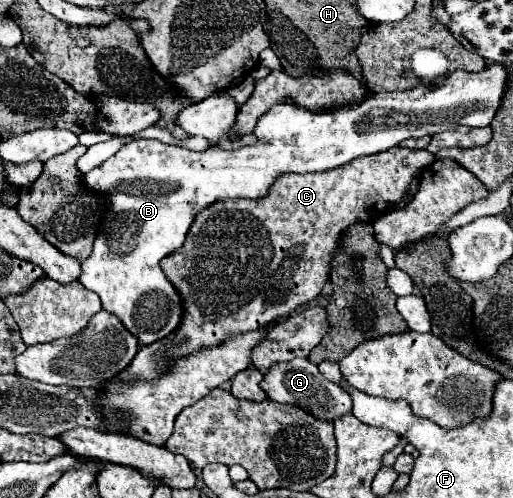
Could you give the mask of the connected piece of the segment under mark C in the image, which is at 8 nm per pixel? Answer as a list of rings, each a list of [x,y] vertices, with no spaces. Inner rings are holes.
[[[392,147],[384,153],[354,159],[350,161],[350,165],[338,167],[334,171],[304,175],[282,173],[270,185],[266,197],[224,199],[196,213],[194,223],[186,233],[184,245],[176,249],[176,253],[170,253],[160,261],[164,275],[180,295],[184,309],[182,321],[164,339],[140,347],[140,351],[132,359],[132,365],[118,373],[116,379],[136,381],[140,377],[142,381],[150,383],[164,375],[170,369],[170,363],[178,357],[182,359],[202,349],[218,347],[236,335],[258,331],[260,327],[282,321],[316,301],[318,293],[330,277],[330,259],[340,233],[344,233],[346,227],[356,221],[372,223],[374,219],[384,215],[392,203],[406,199],[410,179],[432,161],[434,155],[426,149]]]

